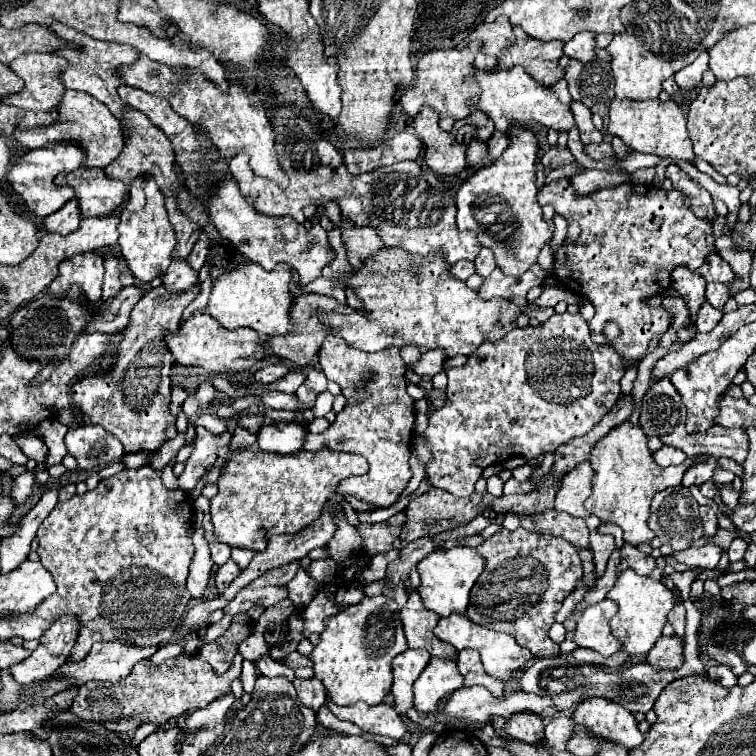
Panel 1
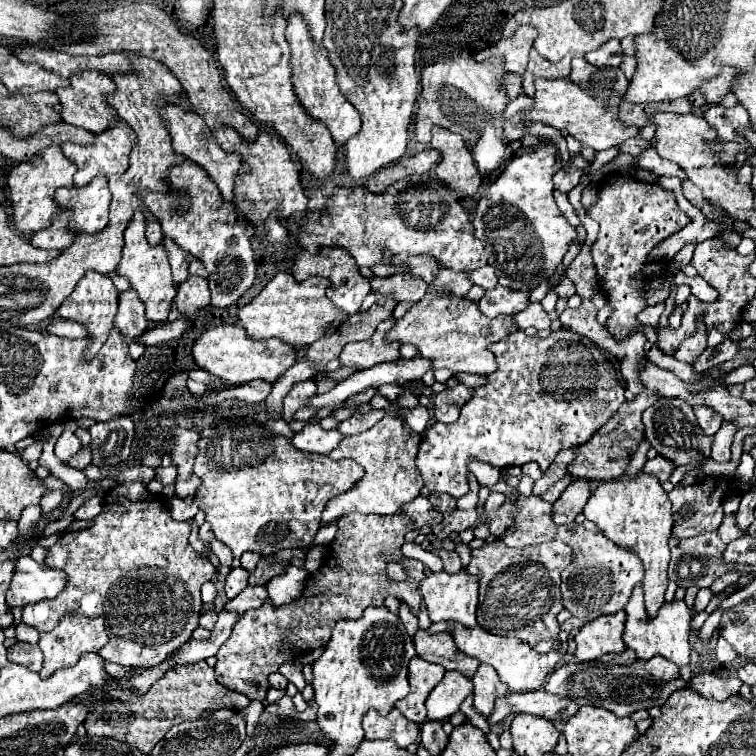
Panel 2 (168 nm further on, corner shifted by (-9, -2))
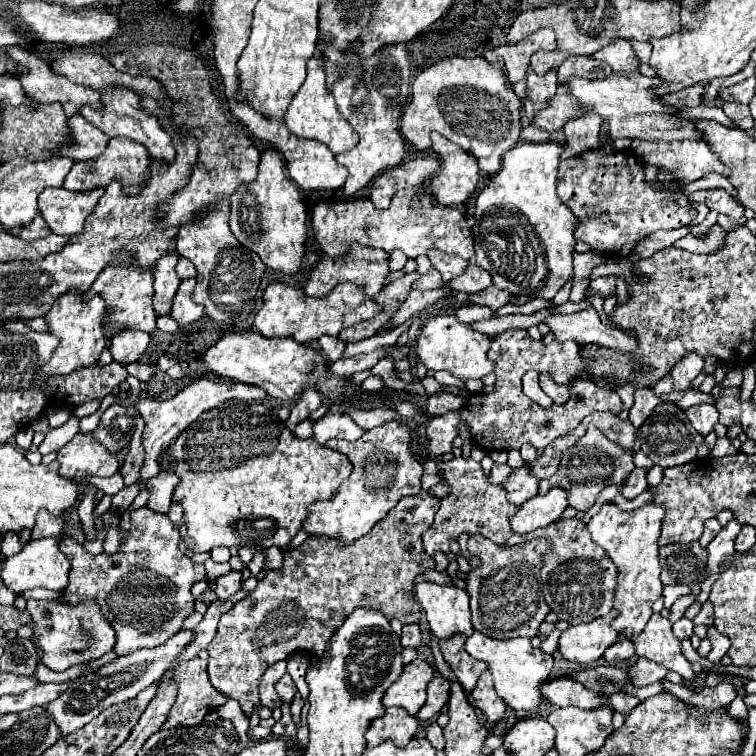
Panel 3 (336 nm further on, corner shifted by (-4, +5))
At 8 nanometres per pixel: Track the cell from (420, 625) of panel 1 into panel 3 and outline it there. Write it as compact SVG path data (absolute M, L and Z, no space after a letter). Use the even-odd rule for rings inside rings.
M454 635L450 637L450 641L440 641L440 651L446 663L450 665L450 669L456 673L456 679L460 681L464 691L472 693L478 677L482 675L482 671L488 669L488 665L484 661L470 657L468 651L464 649L464 643L466 643L466 635Z

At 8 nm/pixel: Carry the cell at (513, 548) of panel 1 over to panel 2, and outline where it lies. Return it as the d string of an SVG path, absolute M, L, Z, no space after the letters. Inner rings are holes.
M493 540L475 548L467 570L479 576L477 624L499 636L515 636L543 654L561 650L557 638L561 632L557 614L563 610L559 584L561 572L571 562L575 562L575 552L559 540L525 548L509 548L503 540Z

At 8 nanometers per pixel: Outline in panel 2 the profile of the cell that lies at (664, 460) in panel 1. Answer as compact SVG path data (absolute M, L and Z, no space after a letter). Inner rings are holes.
M655 456L653 460L647 460L647 464L643 468L647 468L647 472L655 472L655 476L659 476L661 482L667 482L669 476L675 472L673 462L667 460L667 458L661 458L661 456Z

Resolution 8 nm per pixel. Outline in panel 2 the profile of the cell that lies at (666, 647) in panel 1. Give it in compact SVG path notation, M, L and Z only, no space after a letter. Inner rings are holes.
M655 656L655 658L647 660L645 670L647 670L651 676L659 678L659 680L673 680L673 678L679 676L679 666L671 664L671 662L665 660L663 656Z

